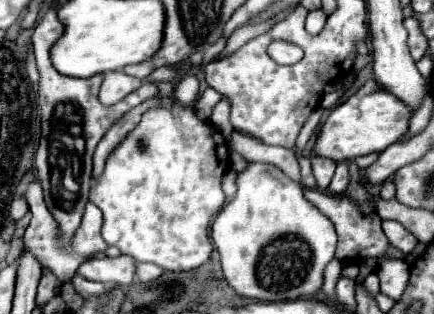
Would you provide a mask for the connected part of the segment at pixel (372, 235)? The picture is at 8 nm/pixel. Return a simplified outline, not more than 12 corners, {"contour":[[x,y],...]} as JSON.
{"contour":[[304,188],[332,220],[338,260],[406,258],[348,196]]}

